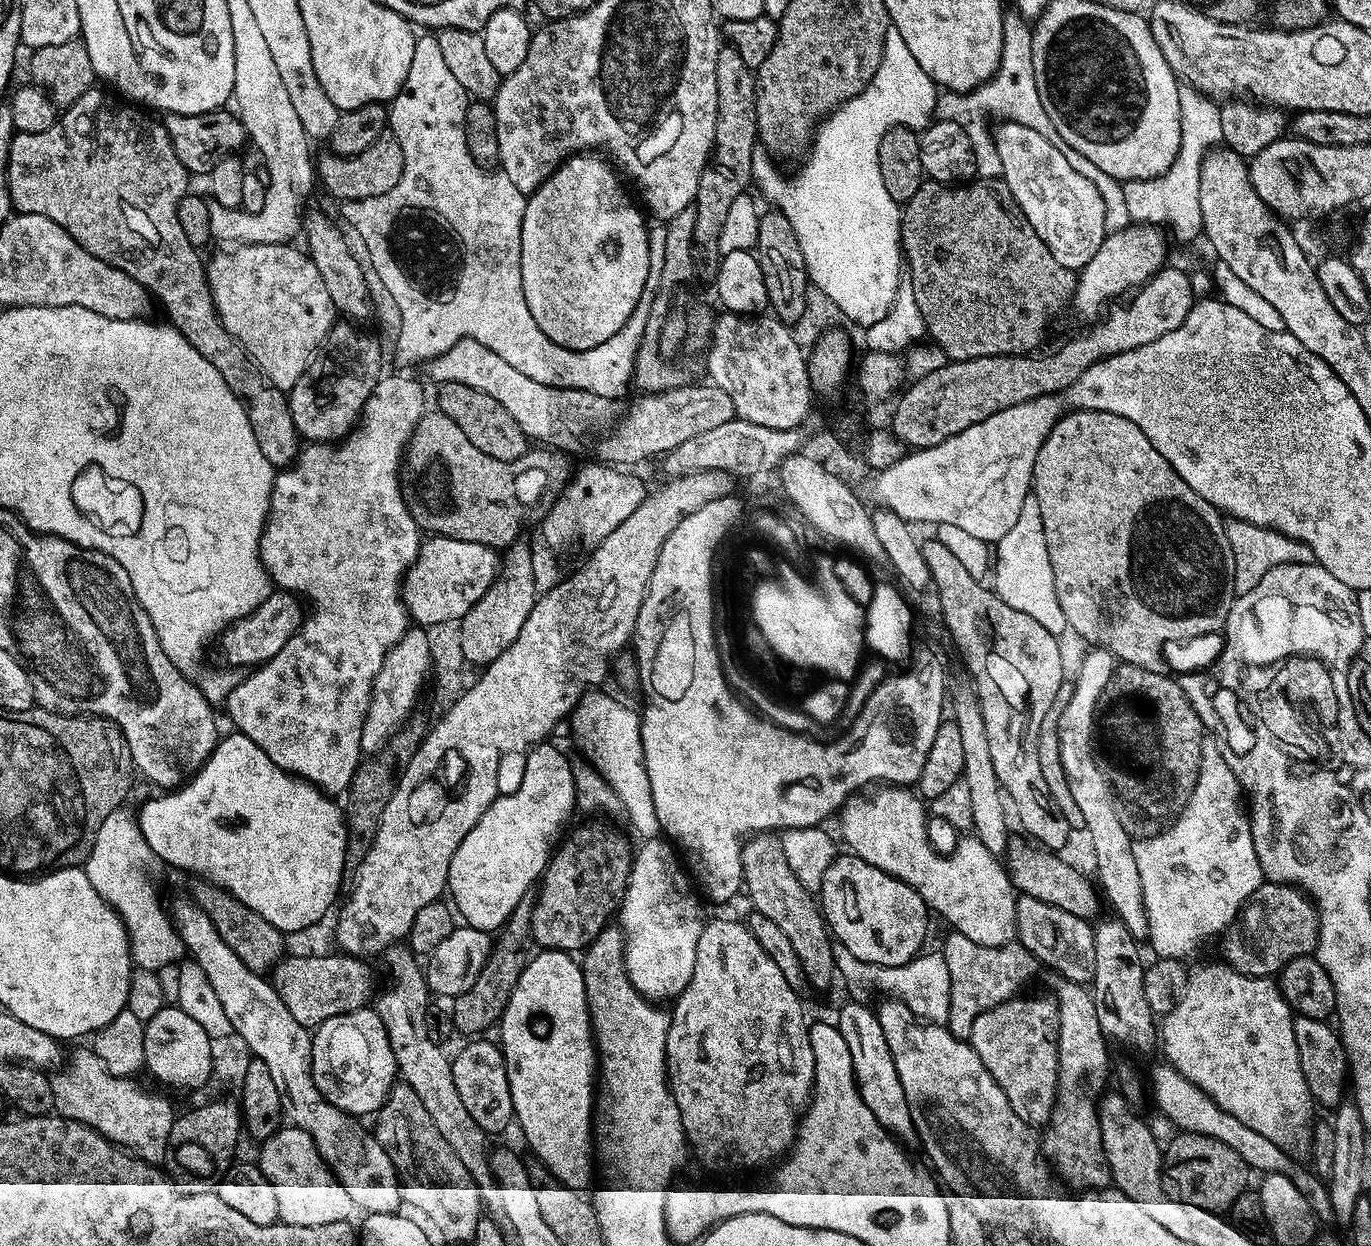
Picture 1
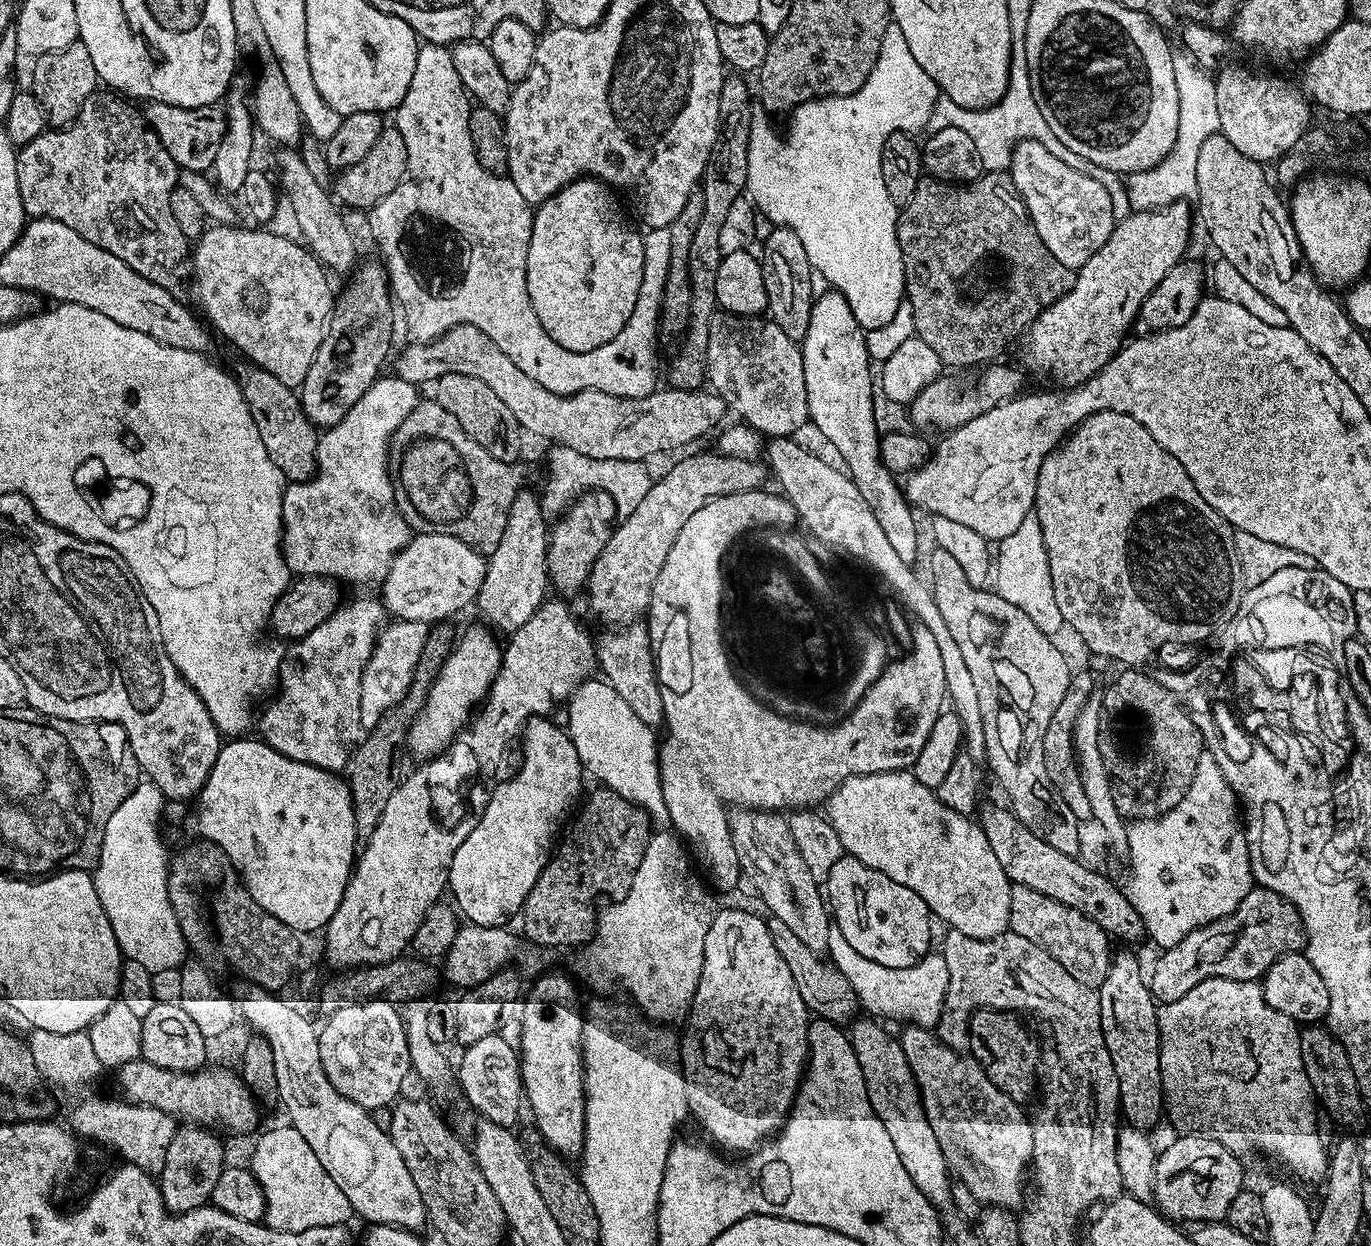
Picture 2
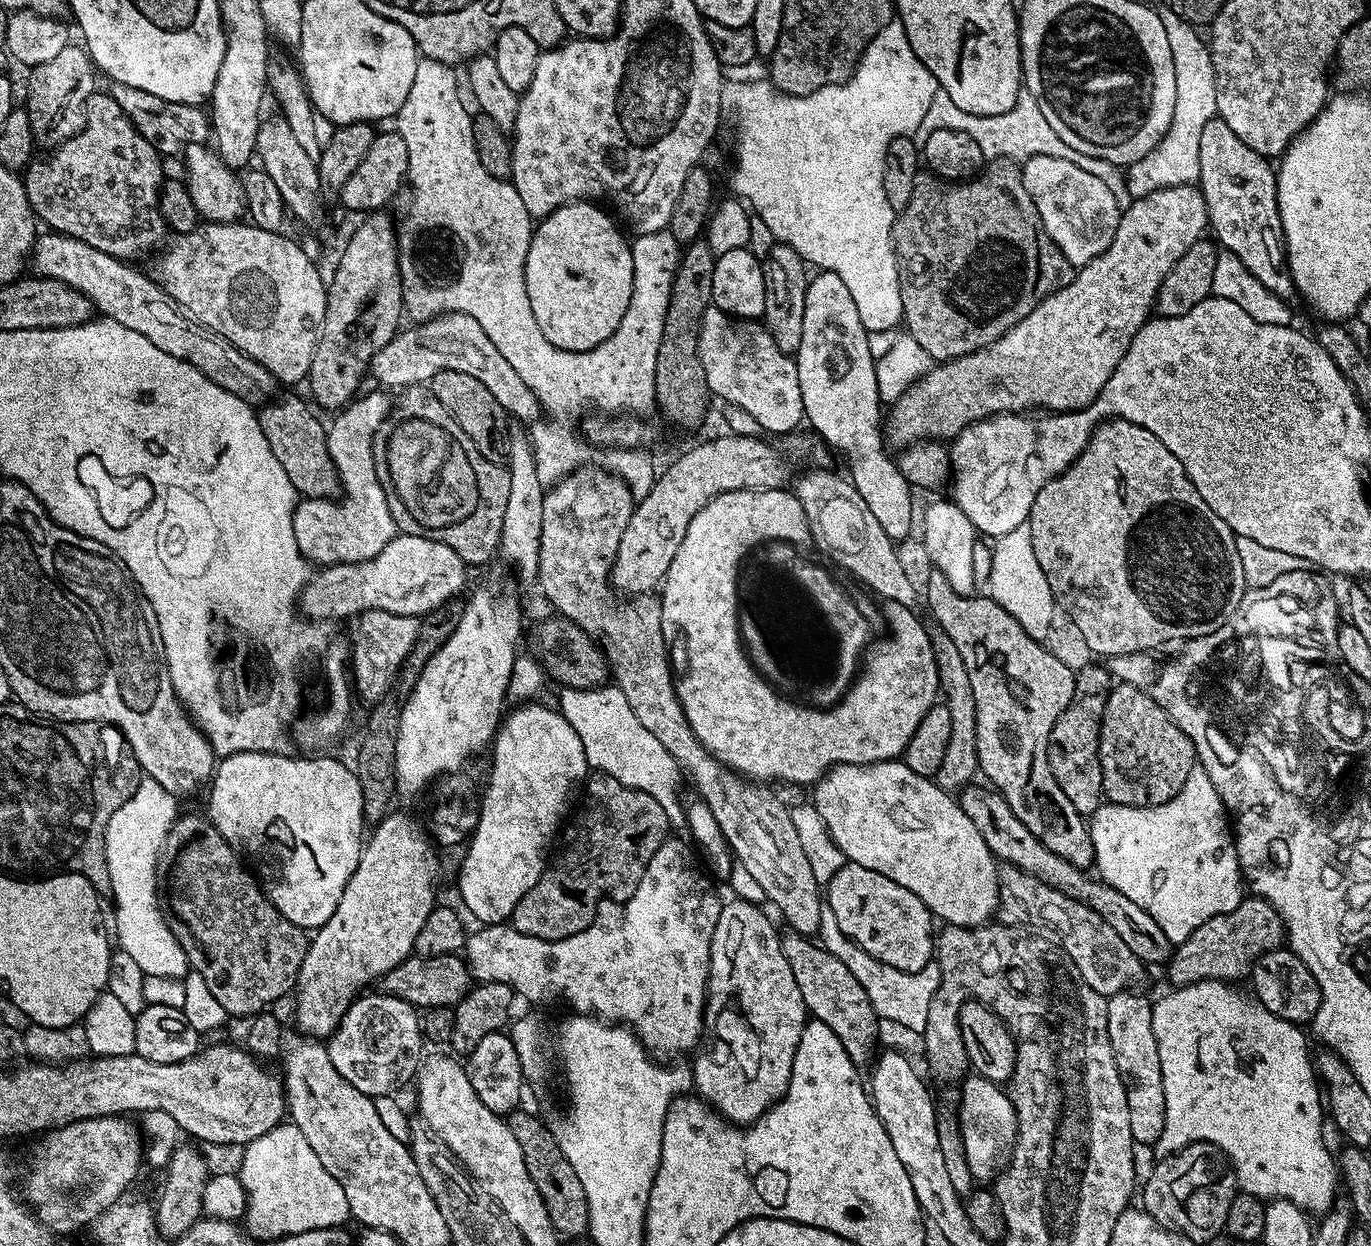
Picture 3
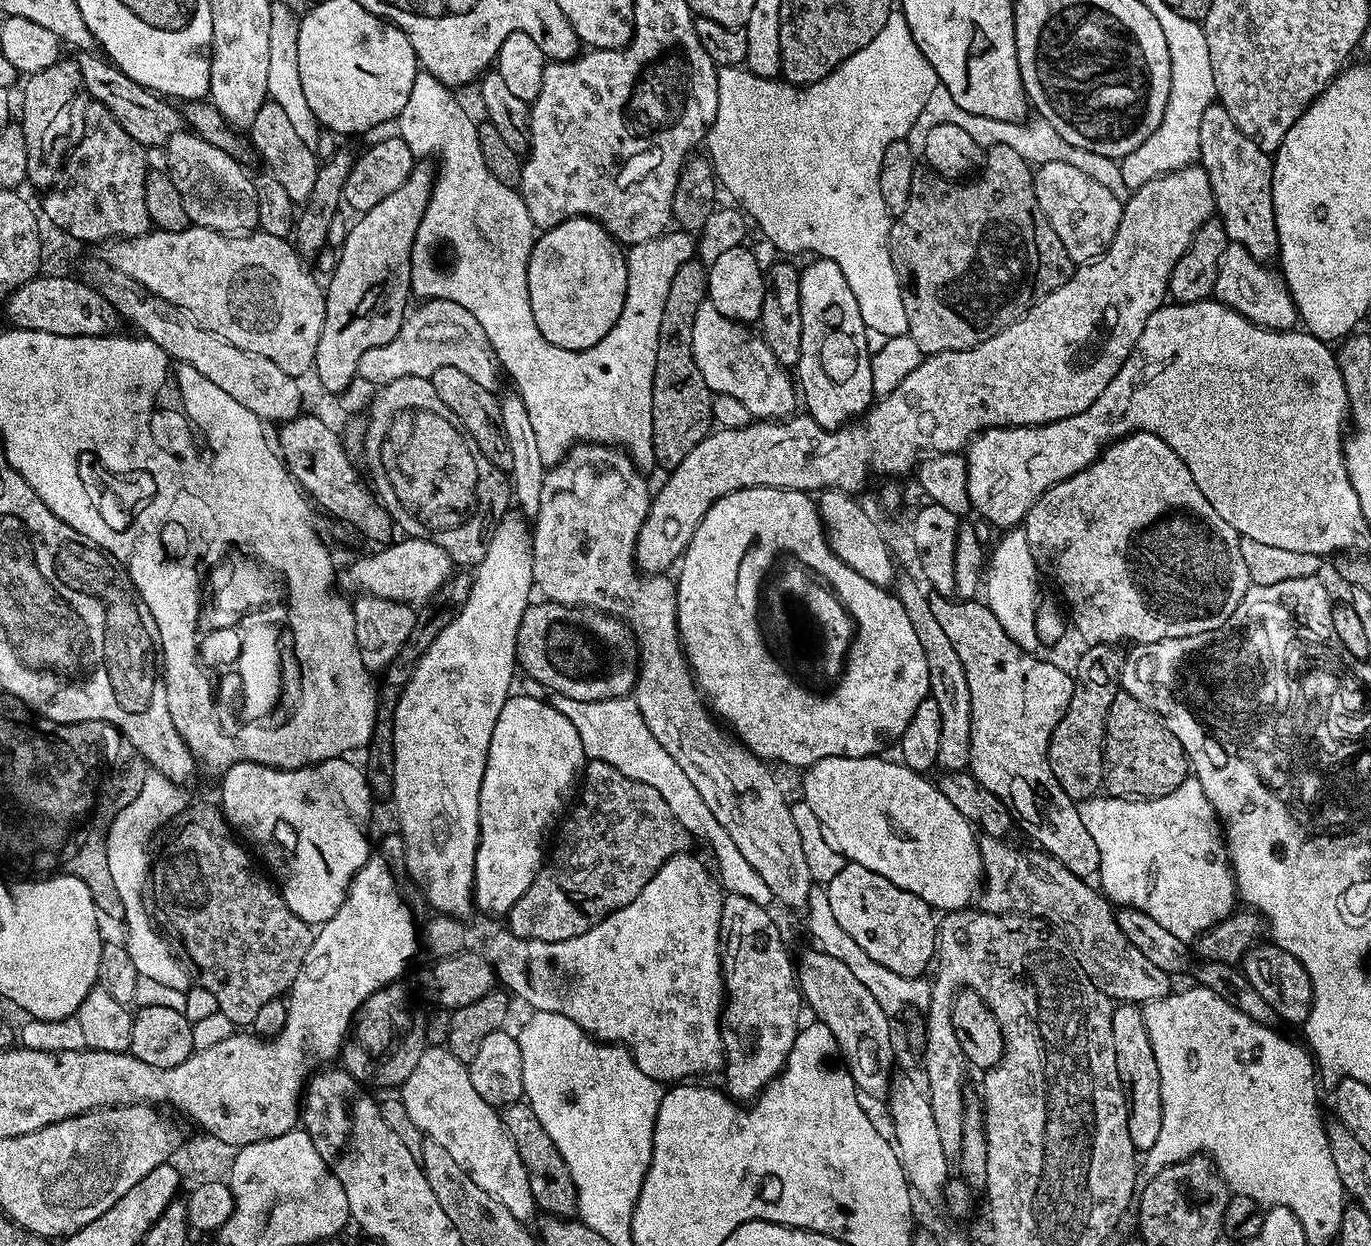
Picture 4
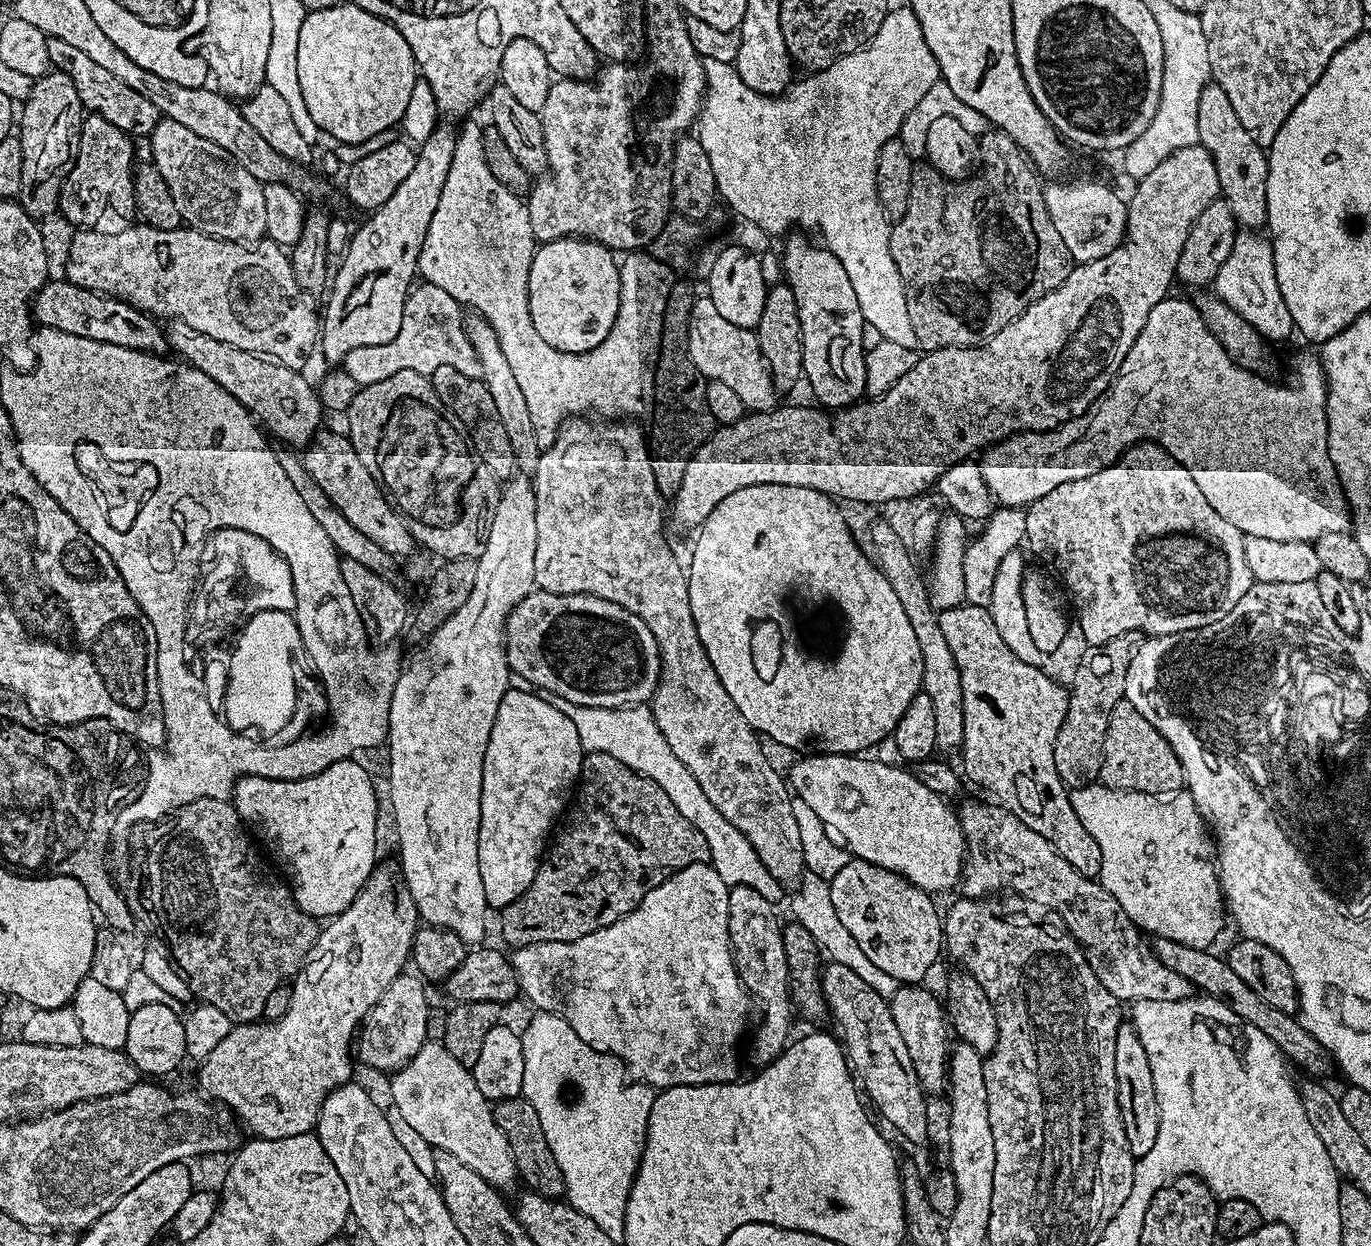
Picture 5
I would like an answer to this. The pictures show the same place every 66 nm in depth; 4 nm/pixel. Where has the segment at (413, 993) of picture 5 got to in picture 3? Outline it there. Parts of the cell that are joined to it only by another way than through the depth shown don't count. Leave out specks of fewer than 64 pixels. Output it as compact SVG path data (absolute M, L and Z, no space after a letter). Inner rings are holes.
M364 996L353 1000L340 1020L336 1031L327 1037L326 1047L330 1054L330 1062L334 1062L334 1070L354 1086L354 1090L362 1090L362 1094L371 1096L387 1096L399 1084L413 1079L421 1063L420 1016L417 1009L397 996Z

